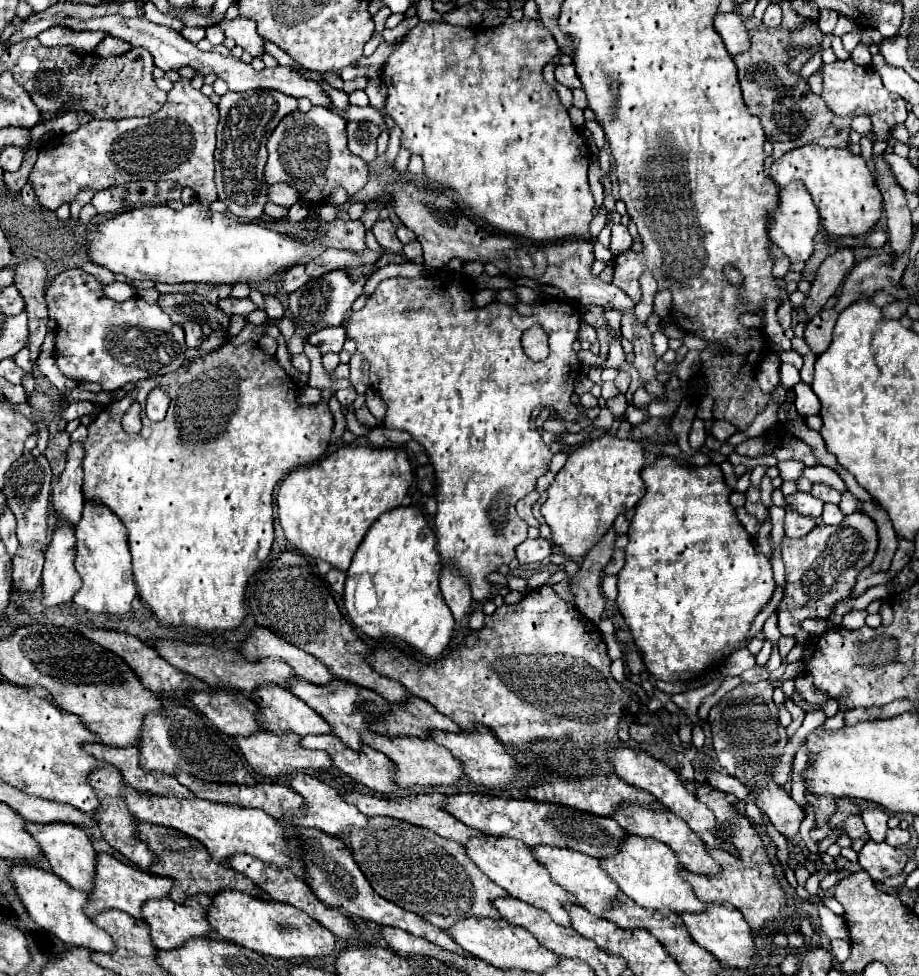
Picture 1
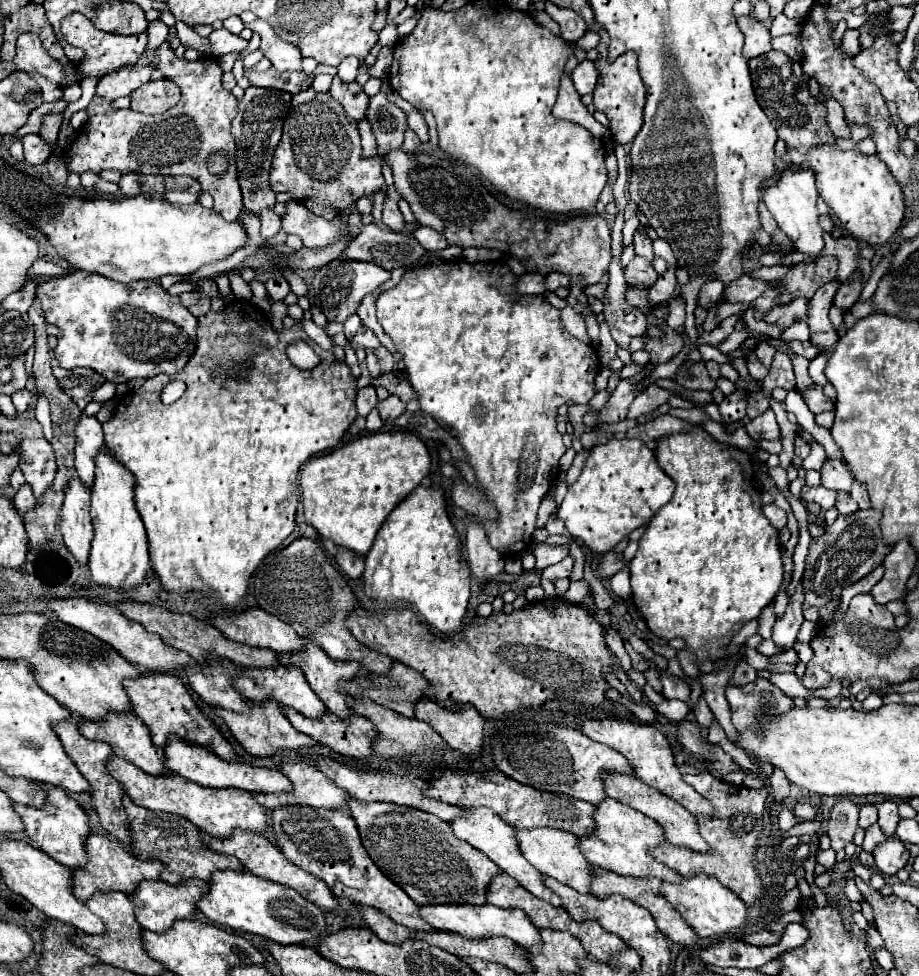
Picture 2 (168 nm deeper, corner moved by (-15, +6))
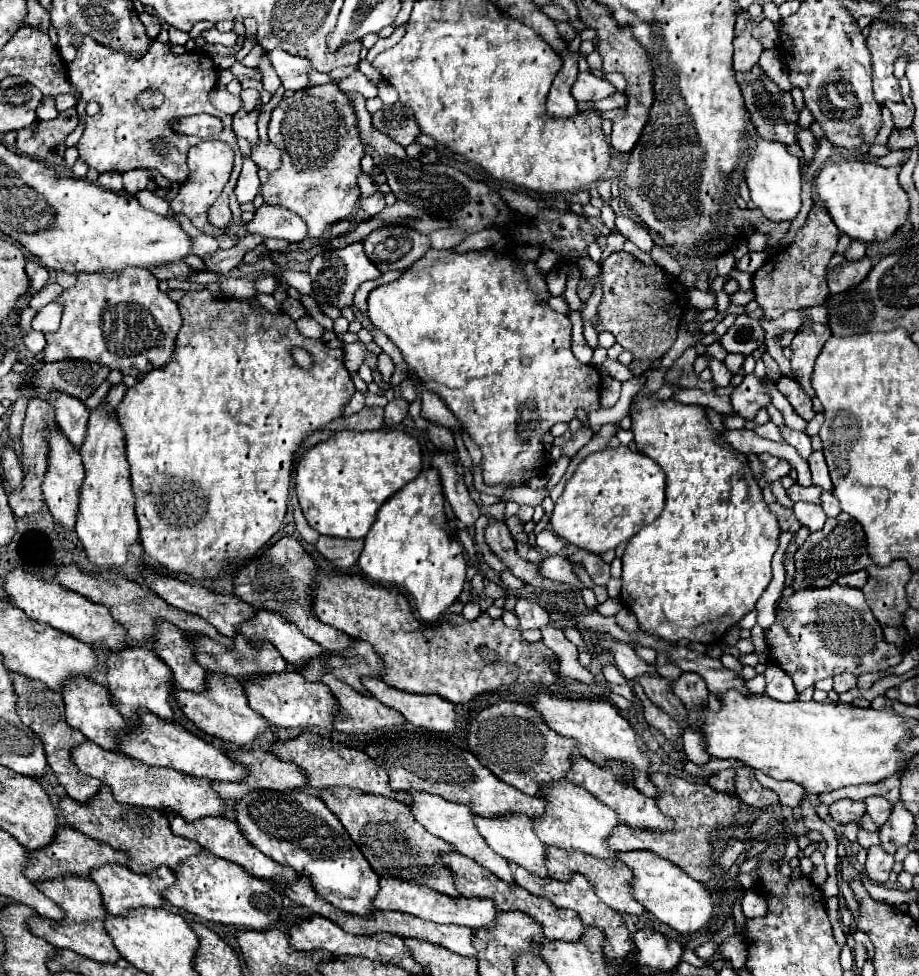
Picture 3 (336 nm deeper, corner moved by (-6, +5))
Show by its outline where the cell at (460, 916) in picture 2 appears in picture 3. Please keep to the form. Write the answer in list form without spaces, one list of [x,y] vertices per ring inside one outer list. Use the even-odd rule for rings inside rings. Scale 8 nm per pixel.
[[[382,877],[380,879],[380,891],[374,899],[374,905],[376,905],[376,909],[382,909],[382,911],[400,911],[400,913],[416,915],[416,917],[426,919],[426,921],[454,923],[454,925],[464,925],[464,927],[470,927],[470,929],[490,927],[498,919],[498,909],[494,905],[494,901],[490,901],[490,899],[442,897],[442,893],[434,893],[432,889],[426,889],[422,885],[408,883],[408,881],[398,881],[398,879],[392,879],[392,877]]]

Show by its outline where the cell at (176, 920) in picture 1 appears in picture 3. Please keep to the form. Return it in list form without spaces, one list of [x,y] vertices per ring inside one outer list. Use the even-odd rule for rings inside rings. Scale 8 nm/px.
[[[106,865],[92,871],[92,881],[98,883],[102,901],[110,915],[126,915],[130,909],[138,907],[162,907],[164,905],[164,891],[176,883],[176,875],[168,867],[158,867],[148,875],[138,875],[128,867],[120,865]]]

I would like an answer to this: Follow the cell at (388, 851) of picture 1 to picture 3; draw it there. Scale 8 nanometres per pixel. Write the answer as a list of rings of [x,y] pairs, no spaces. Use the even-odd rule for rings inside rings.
[[[346,787],[336,789],[324,789],[320,793],[322,801],[330,807],[330,811],[340,819],[340,823],[346,827],[352,841],[358,845],[370,867],[380,877],[396,877],[402,881],[414,881],[416,885],[430,887],[438,893],[444,893],[448,897],[458,897],[458,889],[454,885],[454,875],[448,867],[442,865],[440,857],[446,853],[456,853],[454,845],[448,845],[448,841],[442,841],[440,837],[434,837],[426,831],[424,825],[418,825],[412,811],[392,799],[352,791]]]

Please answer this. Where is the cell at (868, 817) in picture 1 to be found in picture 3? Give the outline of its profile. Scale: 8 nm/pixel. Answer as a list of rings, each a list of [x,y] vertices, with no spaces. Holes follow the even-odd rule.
[[[868,797],[868,799],[864,799],[864,803],[866,803],[866,813],[872,817],[872,821],[878,827],[882,827],[884,821],[892,813],[892,805],[884,797]]]

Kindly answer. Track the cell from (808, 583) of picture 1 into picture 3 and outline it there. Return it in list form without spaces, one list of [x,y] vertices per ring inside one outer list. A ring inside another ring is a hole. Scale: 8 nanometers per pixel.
[[[840,513],[834,519],[826,519],[826,525],[820,531],[810,533],[810,537],[804,541],[804,545],[798,547],[794,559],[796,559],[796,577],[792,583],[794,591],[828,587],[840,575],[854,573],[854,571],[860,571],[860,569],[866,569],[872,565],[872,559],[870,559],[868,547],[866,547],[864,529],[848,513]]]

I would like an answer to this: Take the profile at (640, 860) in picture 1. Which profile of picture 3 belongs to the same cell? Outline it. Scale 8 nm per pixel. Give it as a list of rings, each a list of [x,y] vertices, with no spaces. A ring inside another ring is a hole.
[[[568,779],[550,783],[550,787],[544,787],[542,793],[546,793],[544,799],[548,801],[546,815],[534,819],[534,831],[546,845],[554,845],[566,851],[582,851],[600,859],[620,859],[622,853],[610,849],[606,843],[612,829],[622,823],[618,813],[612,813],[608,805],[602,805],[602,801],[592,797],[586,789],[570,783]]]

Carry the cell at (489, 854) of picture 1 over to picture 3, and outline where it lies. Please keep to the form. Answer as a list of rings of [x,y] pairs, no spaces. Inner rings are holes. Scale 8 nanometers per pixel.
[[[410,791],[410,793],[412,793],[412,797],[414,797],[414,805],[410,807],[412,813],[414,813],[414,817],[416,817],[418,823],[422,823],[432,835],[436,835],[436,837],[440,837],[440,839],[452,843],[460,855],[466,855],[466,857],[478,861],[480,865],[484,865],[486,869],[490,869],[490,871],[492,871],[496,877],[500,877],[502,881],[506,881],[506,883],[510,883],[510,885],[516,883],[514,877],[512,877],[512,871],[510,871],[508,861],[506,861],[504,857],[500,857],[498,853],[494,853],[494,851],[486,845],[484,837],[478,833],[478,829],[476,829],[476,825],[474,825],[474,813],[470,813],[470,809],[468,809],[466,805],[450,803],[450,801],[446,801],[446,799],[438,797],[438,795],[430,795],[430,793],[418,793],[418,791]]]

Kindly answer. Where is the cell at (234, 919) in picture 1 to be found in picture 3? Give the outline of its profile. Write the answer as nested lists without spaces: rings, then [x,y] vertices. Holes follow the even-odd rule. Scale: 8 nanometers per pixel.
[[[202,851],[196,857],[184,859],[182,865],[174,869],[174,873],[176,885],[166,889],[166,899],[174,907],[184,909],[194,917],[254,931],[266,931],[282,921],[284,895],[280,891],[248,875],[246,869],[242,869],[240,865],[228,863],[226,859],[220,859],[210,851]]]

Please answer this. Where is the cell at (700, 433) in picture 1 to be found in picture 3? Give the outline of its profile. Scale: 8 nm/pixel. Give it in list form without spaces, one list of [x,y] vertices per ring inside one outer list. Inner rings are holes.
[[[746,375],[744,381],[730,395],[732,409],[738,415],[742,415],[744,419],[754,419],[756,411],[760,407],[766,407],[768,401],[770,401],[770,395],[768,395],[764,383],[756,375]]]

